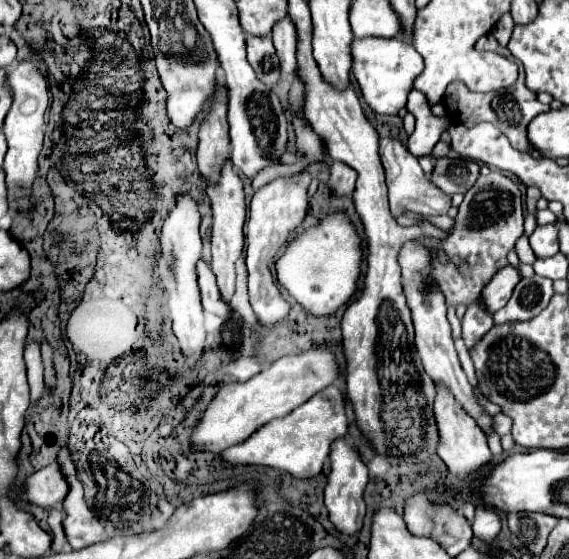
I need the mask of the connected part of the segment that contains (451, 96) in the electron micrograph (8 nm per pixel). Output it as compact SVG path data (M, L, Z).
M520 65L520 75L514 83L514 91L512 91L512 85L510 87L504 87L504 89L498 89L498 91L490 91L490 93L474 93L470 91L464 83L450 83L446 93L444 93L444 107L446 107L446 115L454 121L454 123L462 123L466 127L472 127L476 123L482 123L482 121L488 121L492 125L496 125L512 143L514 149L518 151L532 151L532 145L528 141L528 123L548 111L550 107L548 105L542 105L538 99L536 99L536 93L528 91L528 87L524 85L524 69Z

